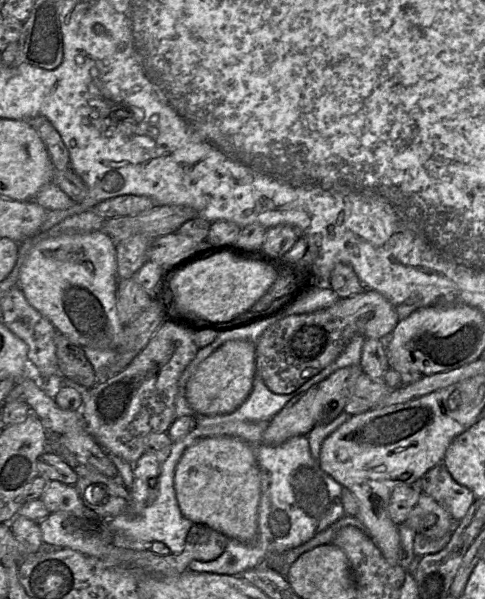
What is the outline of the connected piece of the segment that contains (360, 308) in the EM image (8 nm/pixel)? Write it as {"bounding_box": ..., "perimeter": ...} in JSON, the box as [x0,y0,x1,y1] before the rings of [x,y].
{"bounding_box":[256,289,398,394],"perimeter":[[[372,289],[312,313],[285,316],[269,326],[256,343],[257,373],[271,392],[290,394],[331,364],[355,336],[384,340],[398,322],[392,303]]]}

